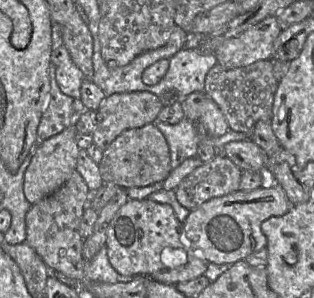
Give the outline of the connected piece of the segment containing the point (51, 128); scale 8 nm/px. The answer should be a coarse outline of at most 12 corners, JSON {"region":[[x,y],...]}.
{"region":[[49,66],[50,91],[35,146],[76,125],[86,110]]}

